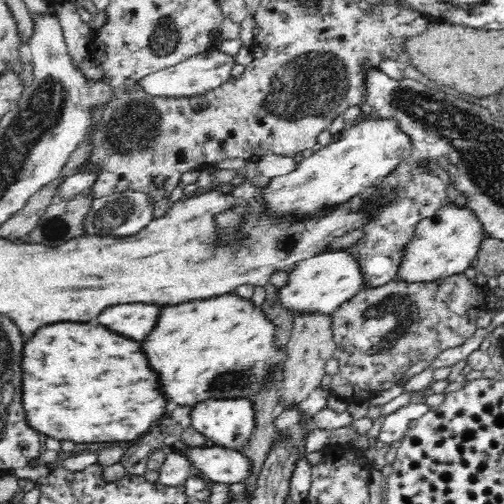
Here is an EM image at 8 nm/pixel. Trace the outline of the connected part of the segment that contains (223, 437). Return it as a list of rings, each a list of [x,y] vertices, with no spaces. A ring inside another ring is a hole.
[[[246,398],[205,401],[192,406],[191,425],[218,447],[240,452],[250,446],[250,438],[256,430],[256,410],[252,400]]]

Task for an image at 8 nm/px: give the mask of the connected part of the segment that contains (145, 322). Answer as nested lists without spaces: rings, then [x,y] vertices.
[[[142,302],[118,304],[106,308],[98,316],[98,322],[114,332],[144,340],[158,324],[160,312],[162,312],[160,304],[142,304]]]

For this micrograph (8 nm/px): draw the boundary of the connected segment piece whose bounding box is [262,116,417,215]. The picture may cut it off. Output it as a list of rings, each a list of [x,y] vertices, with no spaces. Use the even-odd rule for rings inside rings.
[[[370,116],[359,120],[356,125],[347,126],[346,130],[338,137],[319,151],[314,152],[310,158],[297,165],[295,170],[284,175],[278,175],[272,180],[262,181],[266,184],[265,201],[272,215],[311,215],[324,205],[337,205],[338,203],[350,200],[356,195],[377,184],[383,177],[392,174],[402,162],[408,162],[417,158],[413,147],[413,139],[401,131],[401,124],[394,118],[378,119]]]

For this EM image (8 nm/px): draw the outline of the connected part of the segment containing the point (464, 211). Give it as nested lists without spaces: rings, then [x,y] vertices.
[[[447,203],[436,214],[424,218],[416,226],[414,238],[406,246],[405,260],[397,278],[410,282],[434,281],[463,273],[474,263],[480,252],[480,244],[488,237],[476,211]]]

